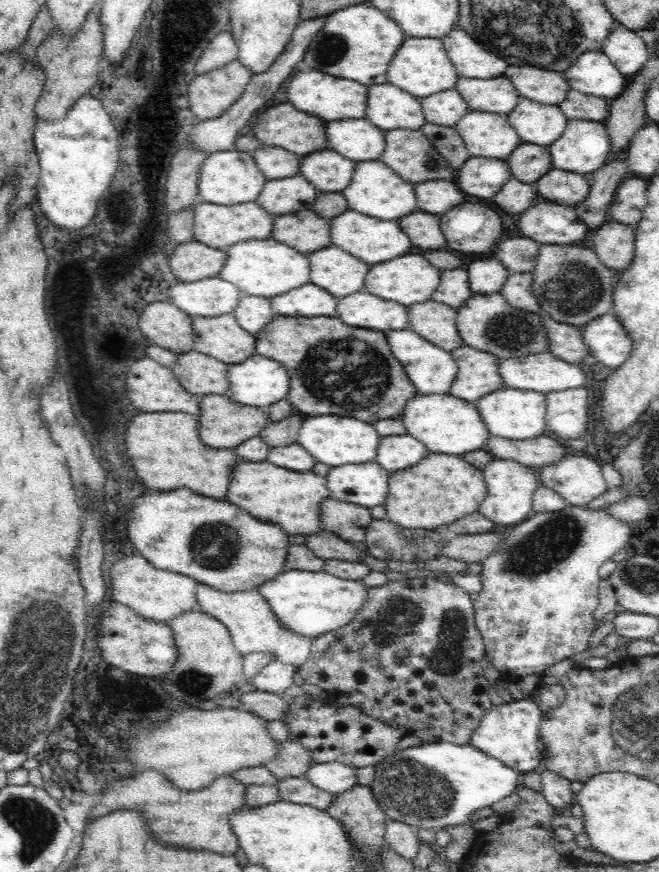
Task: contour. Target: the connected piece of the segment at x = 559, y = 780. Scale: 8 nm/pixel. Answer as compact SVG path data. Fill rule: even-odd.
M541 769L541 794L557 809L571 809L576 802L576 794L571 789L571 780L549 771Z

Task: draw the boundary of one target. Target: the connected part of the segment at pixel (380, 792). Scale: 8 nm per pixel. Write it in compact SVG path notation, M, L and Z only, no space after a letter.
M450 743L428 744L418 748L409 747L404 751L396 750L396 754L384 757L375 764L376 780L372 784L373 796L389 820L403 822L413 827L442 829L446 824L456 826L464 822L476 810L491 807L494 802L510 796L522 782L523 774L506 766L497 758L484 754L476 747L455 745Z

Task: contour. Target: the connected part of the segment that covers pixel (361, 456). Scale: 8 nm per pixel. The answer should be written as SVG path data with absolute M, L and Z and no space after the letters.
M332 415L308 418L302 426L297 442L313 456L317 462L339 467L345 464L364 464L374 462L377 455L377 446L382 436L374 429L372 424L351 417Z

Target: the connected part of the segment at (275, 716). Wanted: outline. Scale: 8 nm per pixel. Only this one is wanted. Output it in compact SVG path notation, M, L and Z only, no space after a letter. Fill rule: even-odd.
M262 691L244 693L240 698L245 709L261 716L266 721L280 720L288 714L290 700L285 696Z

